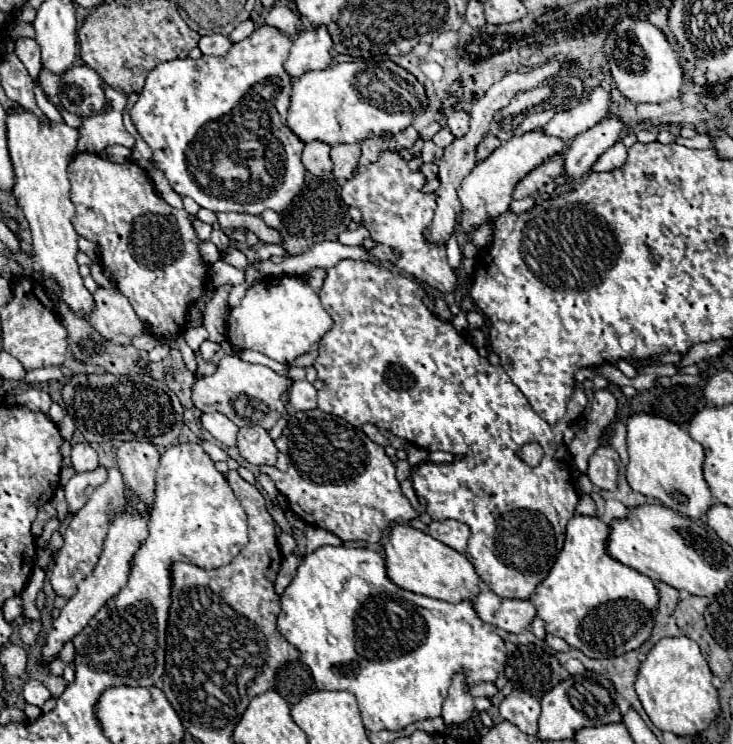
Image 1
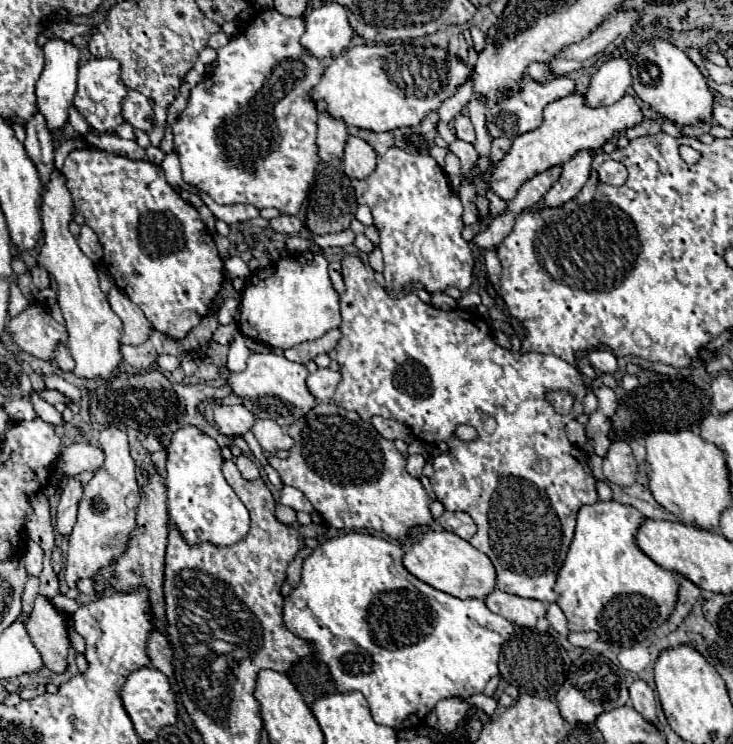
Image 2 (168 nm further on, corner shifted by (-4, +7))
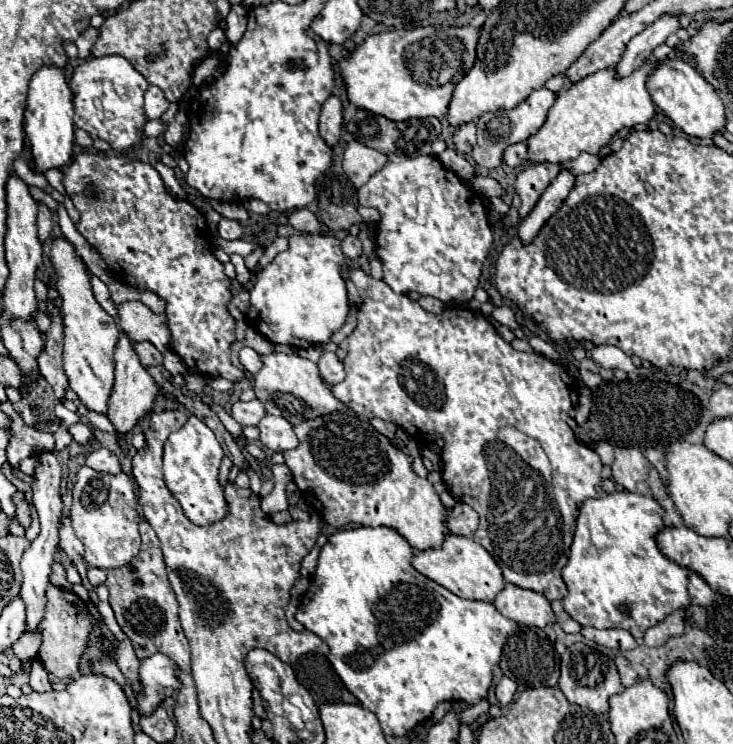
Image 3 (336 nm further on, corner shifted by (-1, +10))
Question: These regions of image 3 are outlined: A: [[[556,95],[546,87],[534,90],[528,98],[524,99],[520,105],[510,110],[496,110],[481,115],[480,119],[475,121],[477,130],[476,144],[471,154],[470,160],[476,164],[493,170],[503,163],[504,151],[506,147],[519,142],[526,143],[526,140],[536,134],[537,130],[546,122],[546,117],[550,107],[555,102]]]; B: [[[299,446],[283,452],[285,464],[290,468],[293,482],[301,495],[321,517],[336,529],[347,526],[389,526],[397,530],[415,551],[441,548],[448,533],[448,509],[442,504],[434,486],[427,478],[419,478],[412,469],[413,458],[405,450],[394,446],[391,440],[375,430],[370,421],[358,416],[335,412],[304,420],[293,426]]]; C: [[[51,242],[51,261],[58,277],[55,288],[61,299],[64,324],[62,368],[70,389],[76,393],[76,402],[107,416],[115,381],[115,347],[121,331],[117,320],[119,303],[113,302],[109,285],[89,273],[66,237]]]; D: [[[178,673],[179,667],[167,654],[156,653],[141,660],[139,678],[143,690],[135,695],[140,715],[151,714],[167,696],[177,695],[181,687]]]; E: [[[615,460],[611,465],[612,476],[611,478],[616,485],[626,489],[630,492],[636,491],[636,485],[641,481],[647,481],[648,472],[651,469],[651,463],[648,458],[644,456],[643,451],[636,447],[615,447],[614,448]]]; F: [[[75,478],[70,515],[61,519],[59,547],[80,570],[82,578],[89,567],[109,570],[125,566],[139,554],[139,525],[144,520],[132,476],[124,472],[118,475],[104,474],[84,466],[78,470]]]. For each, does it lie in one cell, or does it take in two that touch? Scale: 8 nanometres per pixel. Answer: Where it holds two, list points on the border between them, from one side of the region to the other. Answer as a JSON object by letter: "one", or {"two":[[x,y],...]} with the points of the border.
{"A":"one","B":"one","C":{"two":[[91,274],[89,281],[91,293],[95,301],[116,320]]},"D":"one","E":"one","F":{"two":[[69,516],[71,527],[84,548],[83,560],[88,567]]}}

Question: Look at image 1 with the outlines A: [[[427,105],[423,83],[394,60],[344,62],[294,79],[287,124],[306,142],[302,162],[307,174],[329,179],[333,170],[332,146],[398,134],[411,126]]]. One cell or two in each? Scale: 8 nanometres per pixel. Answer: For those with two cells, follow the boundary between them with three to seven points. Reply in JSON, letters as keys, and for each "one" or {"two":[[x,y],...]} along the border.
{"A":{"two":[[306,142],[319,139],[328,143],[331,147]]}}

